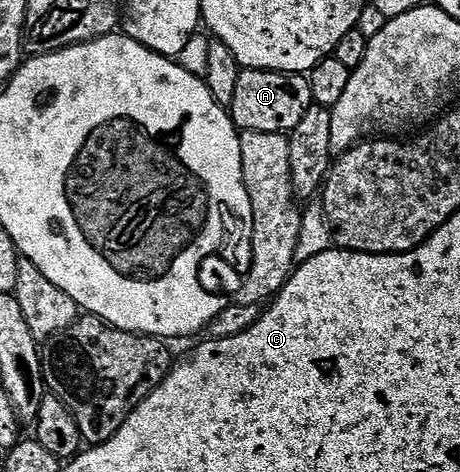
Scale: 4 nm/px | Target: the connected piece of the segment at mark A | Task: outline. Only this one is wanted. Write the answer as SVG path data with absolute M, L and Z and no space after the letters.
M242 70L238 73L236 90L228 105L230 119L239 129L248 132L280 132L289 134L312 106L305 75L289 72Z

